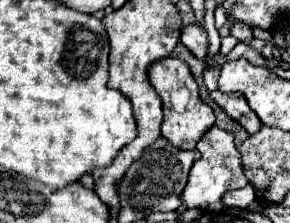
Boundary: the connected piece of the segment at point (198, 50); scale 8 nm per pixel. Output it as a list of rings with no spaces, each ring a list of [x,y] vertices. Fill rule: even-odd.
[[[188,25],[182,29],[180,43],[186,45],[200,61],[206,61],[208,57],[208,35],[202,25]]]

